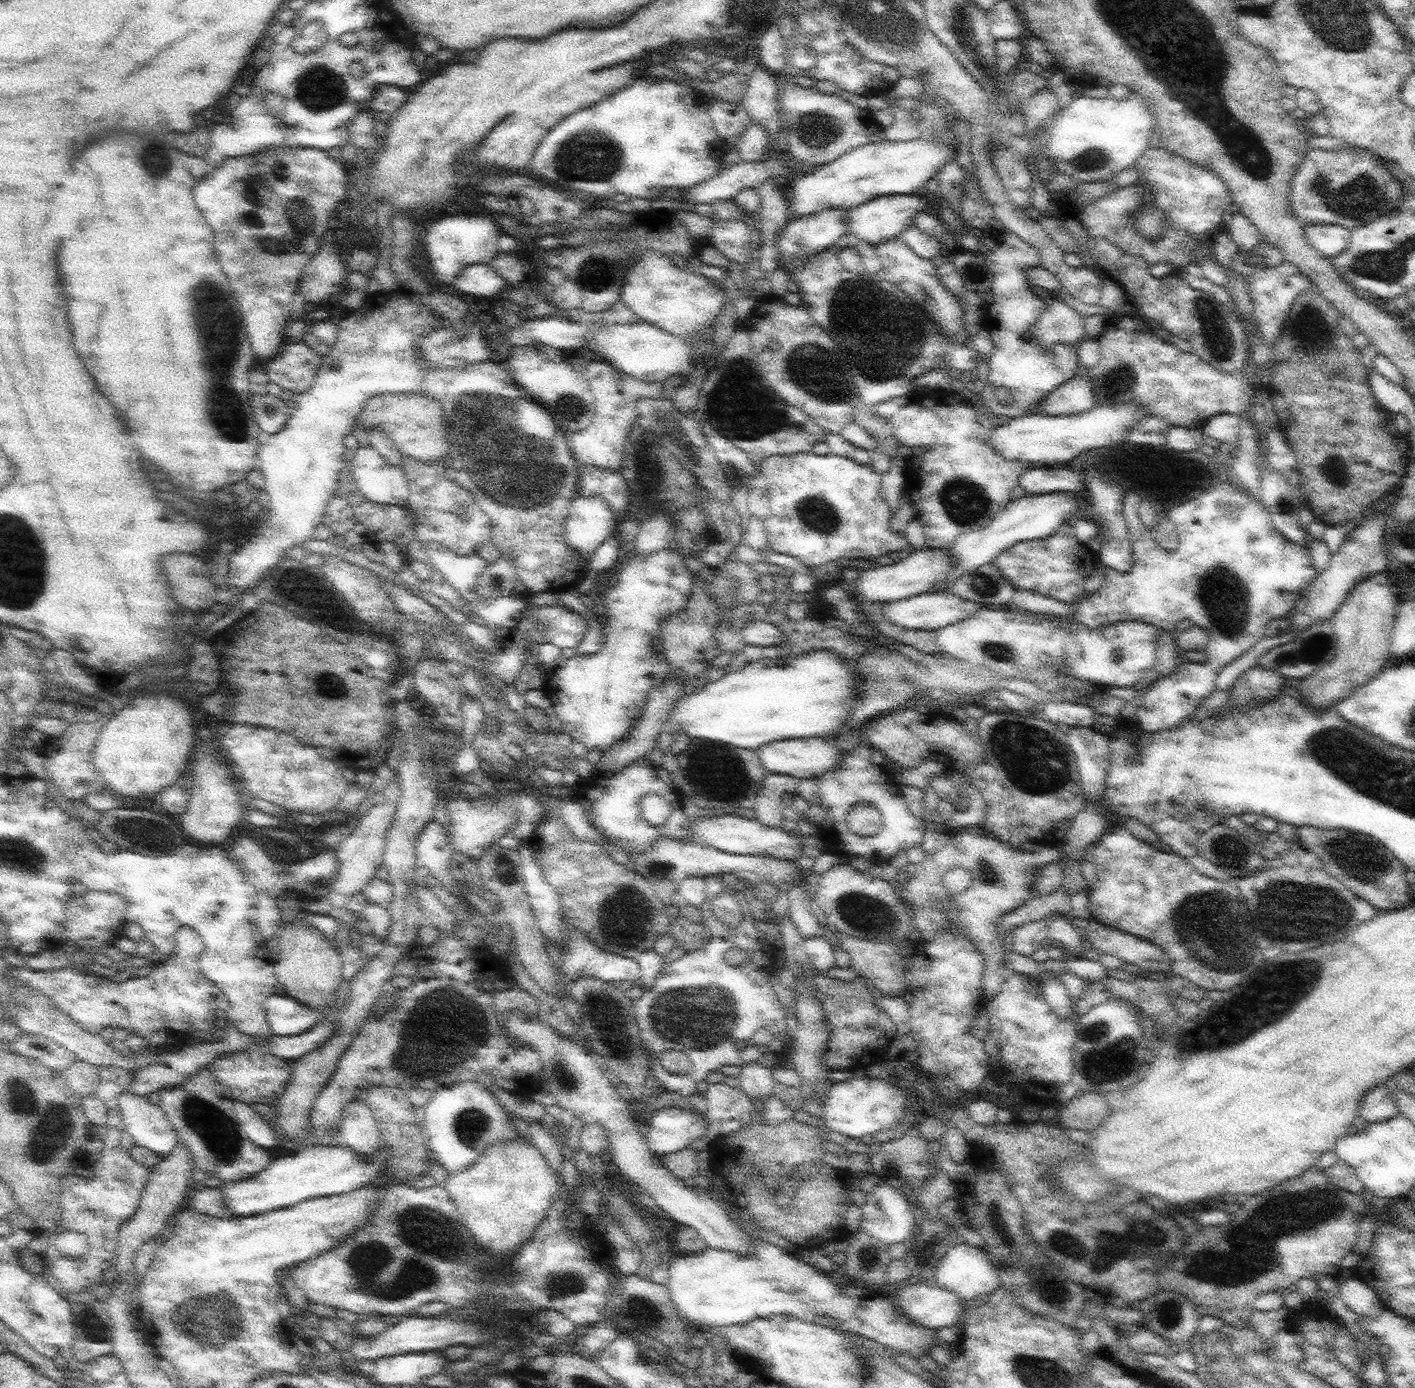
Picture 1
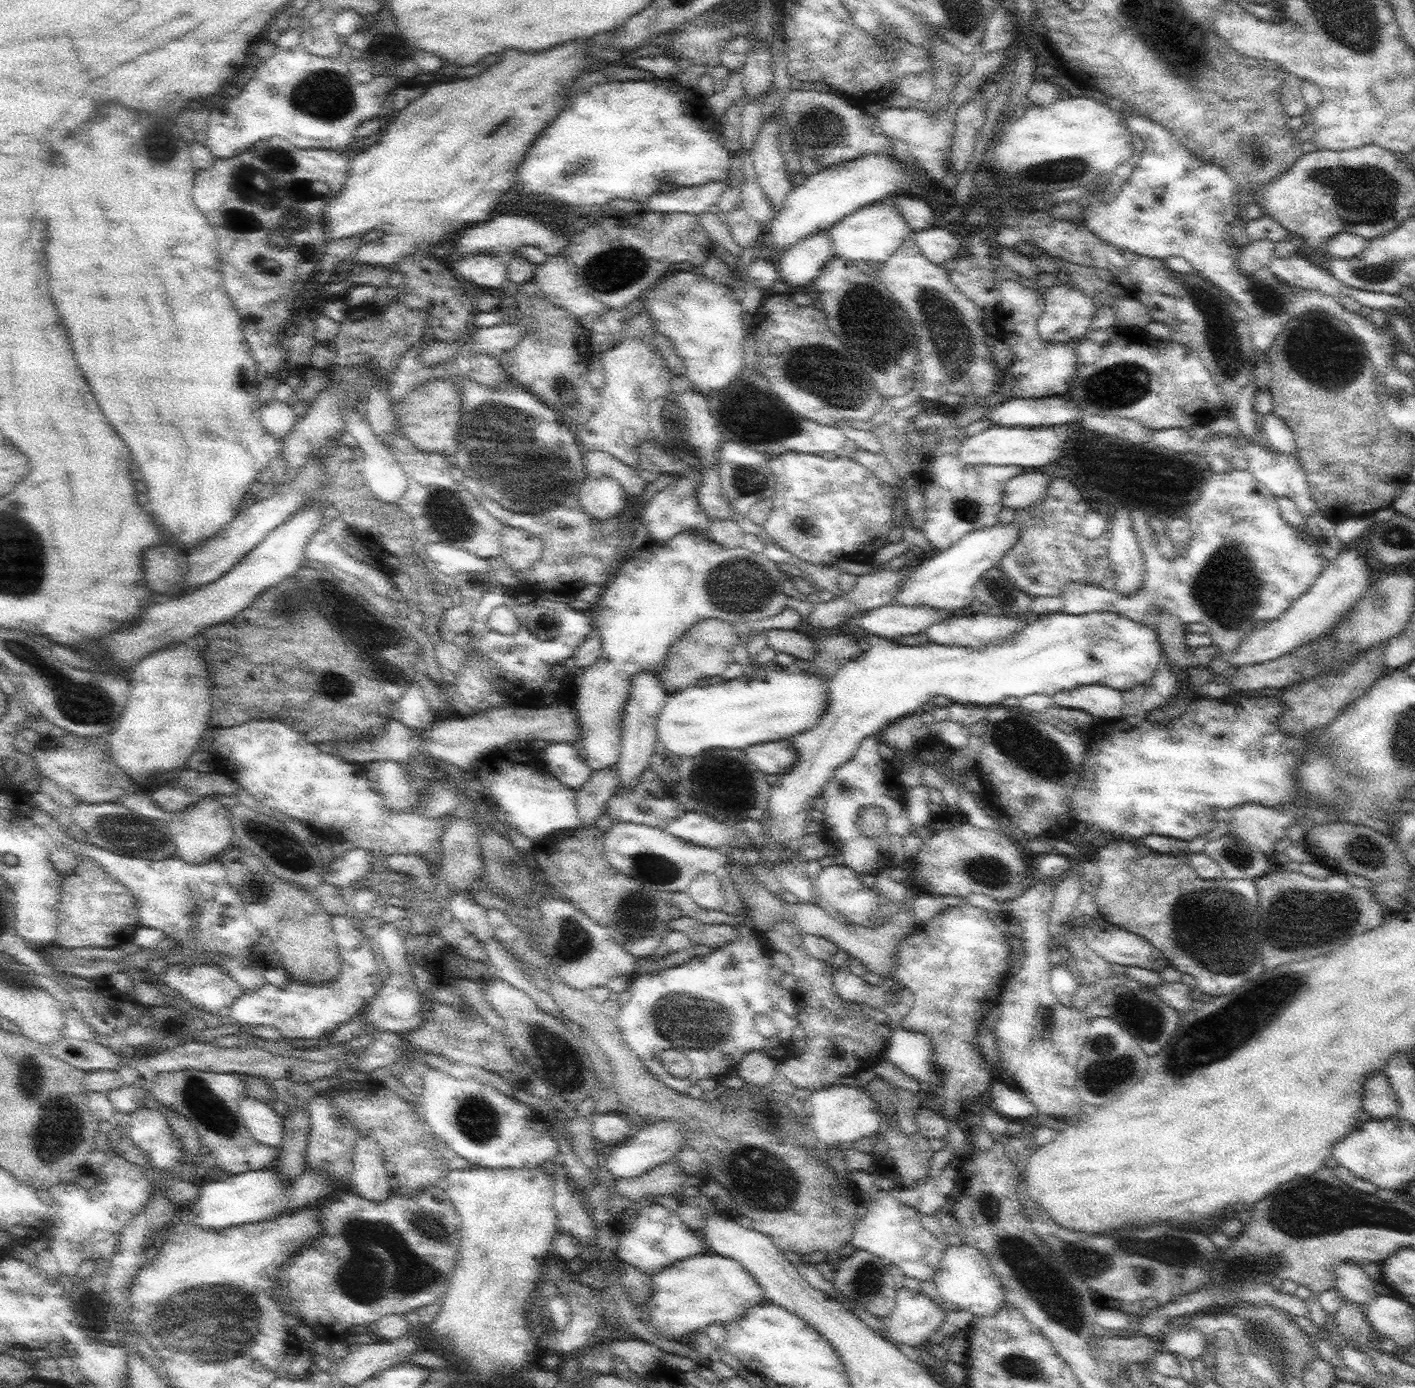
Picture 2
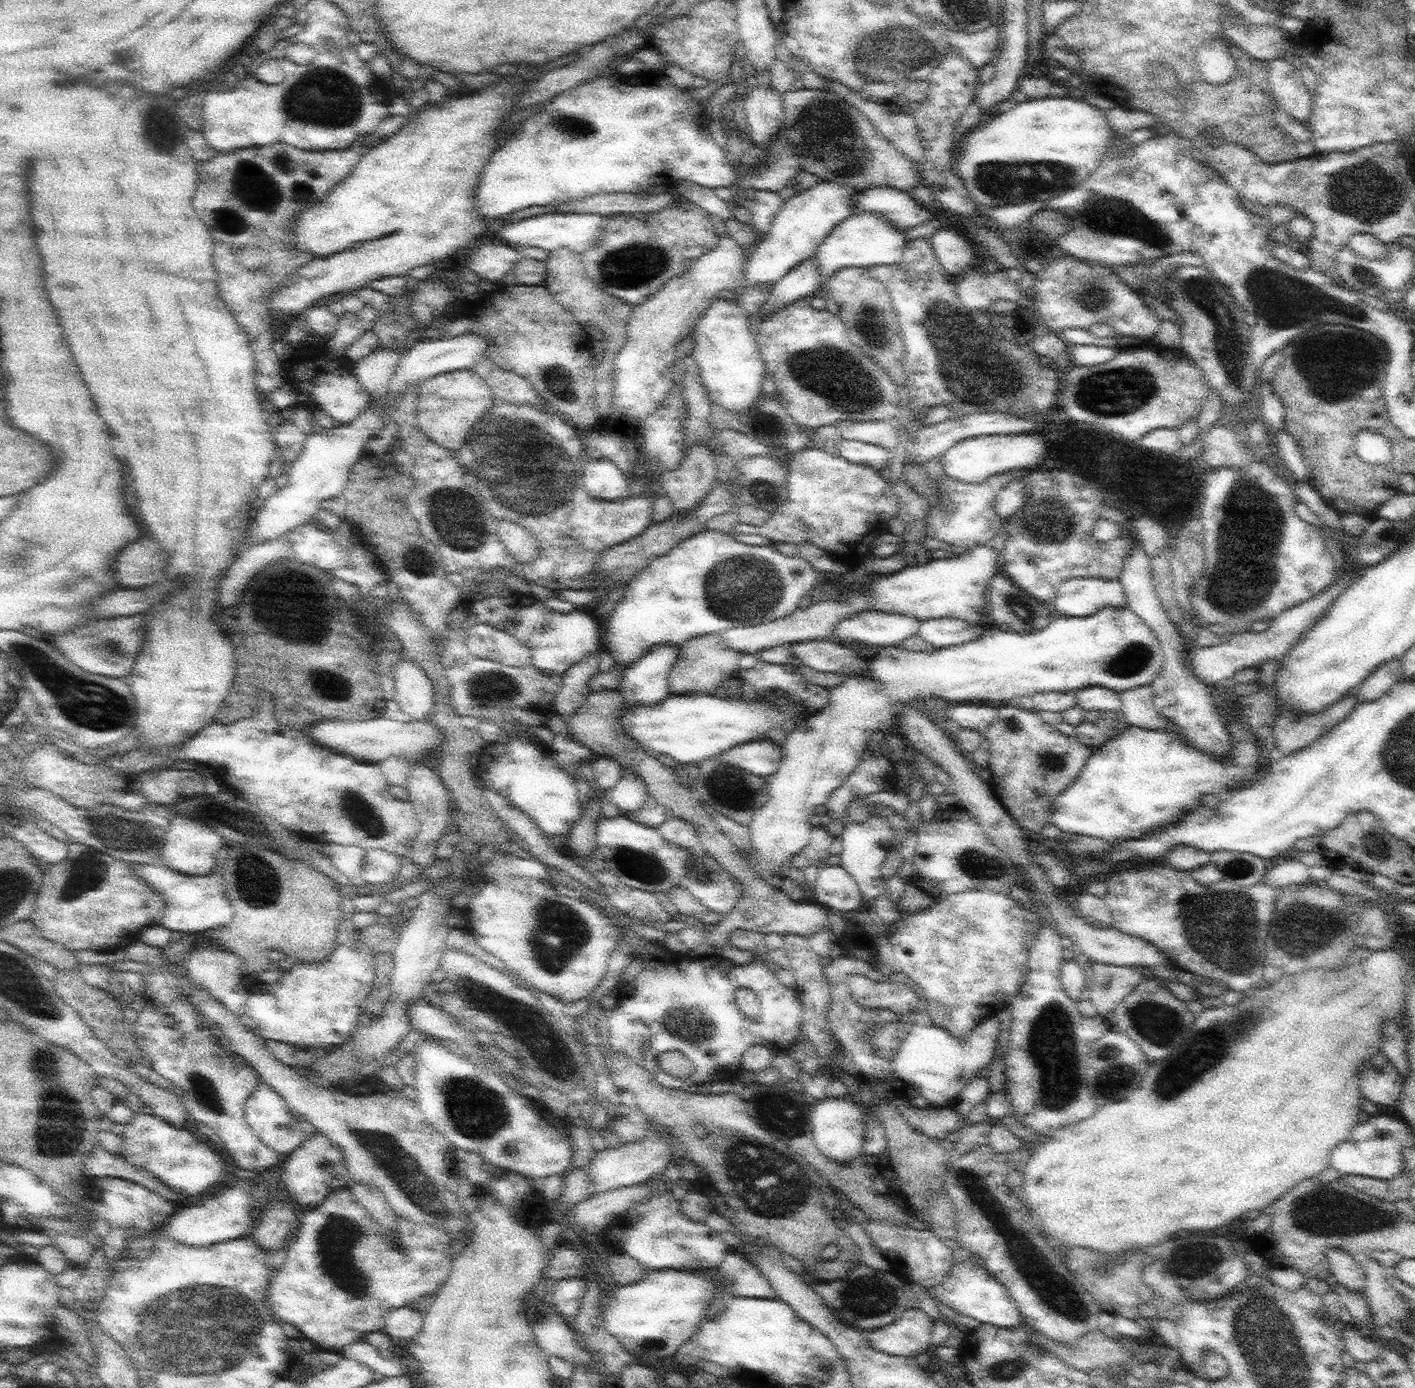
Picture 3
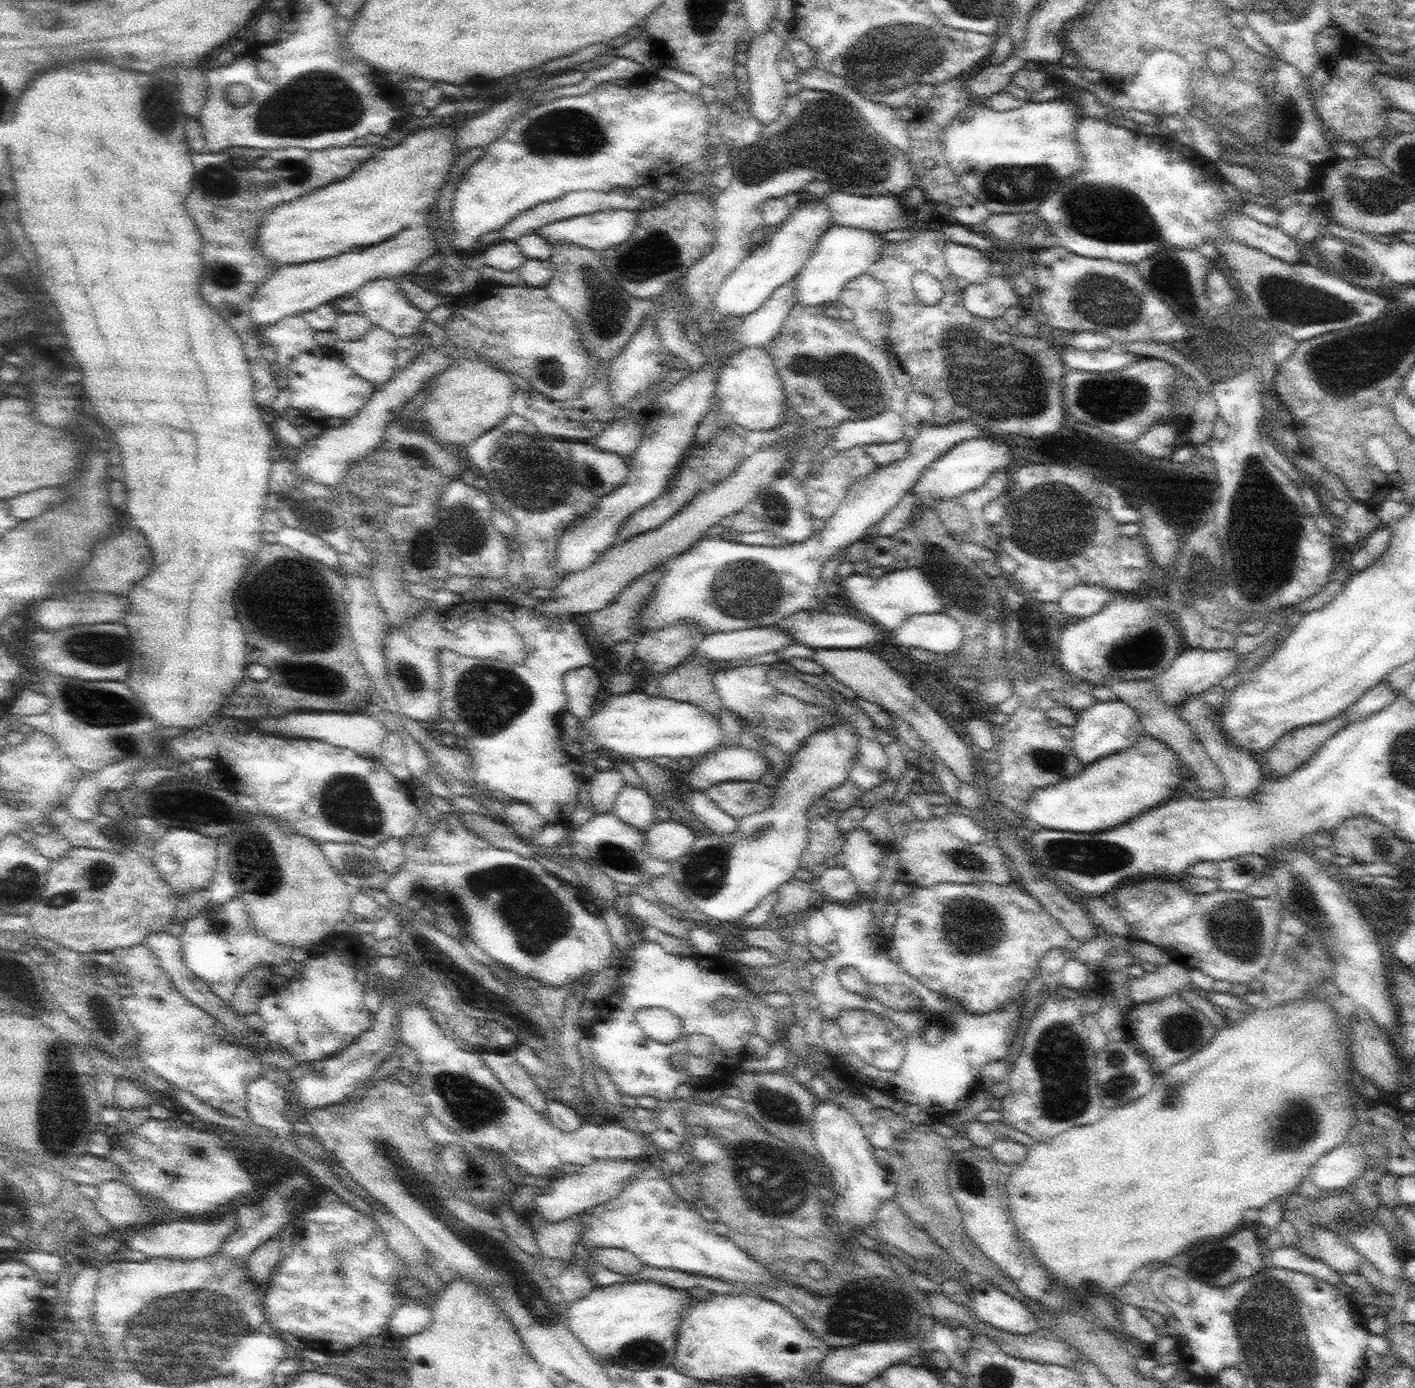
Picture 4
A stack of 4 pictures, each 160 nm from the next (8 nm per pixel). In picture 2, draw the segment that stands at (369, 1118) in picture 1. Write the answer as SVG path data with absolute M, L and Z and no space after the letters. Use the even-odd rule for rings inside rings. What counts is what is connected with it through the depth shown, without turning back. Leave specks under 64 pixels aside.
M359 1136L353 1150L351 1184L368 1200L386 1200L392 1192L381 1146L369 1136Z

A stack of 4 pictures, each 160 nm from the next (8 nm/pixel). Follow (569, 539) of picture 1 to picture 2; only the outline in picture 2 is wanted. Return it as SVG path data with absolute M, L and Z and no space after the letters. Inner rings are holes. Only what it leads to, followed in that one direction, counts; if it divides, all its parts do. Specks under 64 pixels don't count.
M590 478L579 490L582 509L596 521L606 521L620 514L626 506L628 494L615 478Z

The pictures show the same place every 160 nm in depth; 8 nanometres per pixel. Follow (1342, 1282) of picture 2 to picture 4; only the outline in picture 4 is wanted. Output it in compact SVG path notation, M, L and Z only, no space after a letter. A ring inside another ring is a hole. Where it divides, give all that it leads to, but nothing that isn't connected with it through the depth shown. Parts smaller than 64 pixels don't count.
M1320 1227L1313 1228L1313 1235L1321 1252L1320 1258L1336 1272L1348 1274L1360 1270L1362 1256L1347 1238Z

